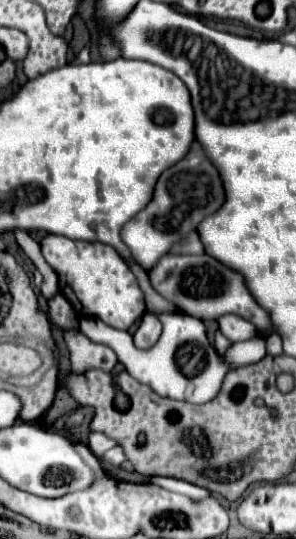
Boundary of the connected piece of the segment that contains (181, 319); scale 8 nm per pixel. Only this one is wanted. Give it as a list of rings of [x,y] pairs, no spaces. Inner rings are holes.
[[[178,312],[178,314],[160,314],[160,322],[164,326],[162,336],[156,342],[156,346],[152,346],[150,350],[146,351],[141,351],[134,346],[132,336],[128,332],[116,330],[98,318],[82,316],[78,328],[90,340],[110,346],[116,352],[118,361],[138,382],[150,386],[156,394],[160,394],[164,398],[184,400],[190,404],[206,404],[206,402],[214,400],[216,394],[220,392],[224,376],[230,372],[230,369],[234,370],[234,368],[240,368],[246,364],[256,364],[258,360],[262,360],[266,356],[266,340],[260,334],[250,340],[232,344],[226,350],[226,354],[230,354],[230,362],[228,362],[226,356],[220,356],[206,340],[206,330],[204,330],[202,320]]]

